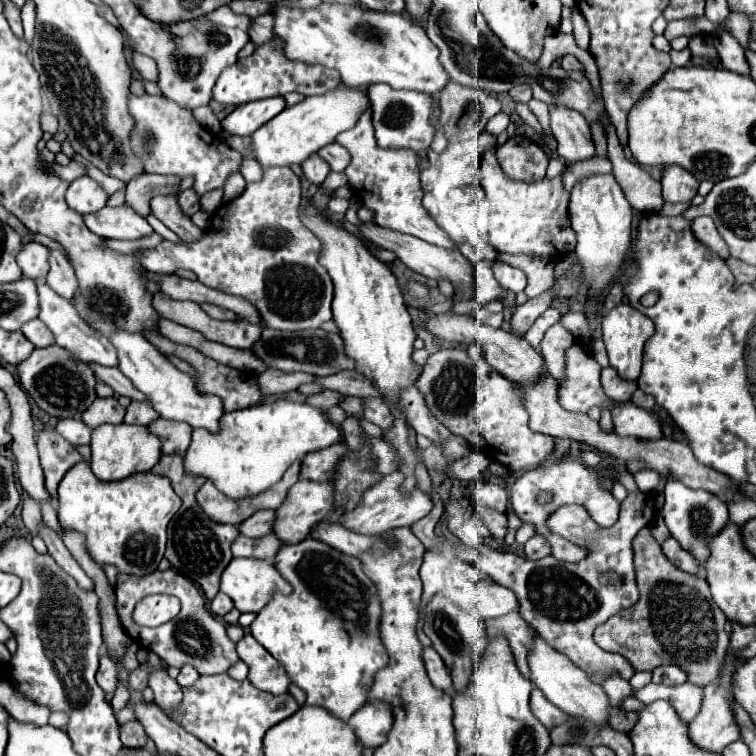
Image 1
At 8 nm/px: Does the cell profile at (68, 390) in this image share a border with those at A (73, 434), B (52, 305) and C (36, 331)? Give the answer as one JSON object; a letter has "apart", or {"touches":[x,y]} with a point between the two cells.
{"A":{"touches":[69,417]},"B":{"touches":[72,354]},"C":{"touches":[46,346]}}

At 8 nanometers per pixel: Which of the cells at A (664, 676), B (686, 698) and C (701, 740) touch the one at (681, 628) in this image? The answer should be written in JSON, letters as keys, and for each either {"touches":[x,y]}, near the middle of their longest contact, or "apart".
{"A":{"touches":[674,665]},"B":{"touches":[695,685]},"C":{"touches":[721,673]}}

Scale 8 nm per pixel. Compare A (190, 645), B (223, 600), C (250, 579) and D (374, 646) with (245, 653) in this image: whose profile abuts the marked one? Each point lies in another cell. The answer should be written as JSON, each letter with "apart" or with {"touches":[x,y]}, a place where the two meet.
{"A":{"touches":[236,651]},"B":"apart","C":"apart","D":{"touches":[272,656]}}

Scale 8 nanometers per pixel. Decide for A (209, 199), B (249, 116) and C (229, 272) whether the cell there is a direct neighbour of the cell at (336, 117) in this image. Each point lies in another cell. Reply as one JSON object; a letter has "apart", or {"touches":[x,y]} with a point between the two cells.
{"A":"apart","B":{"touches":[267,121]},"C":{"touches":[278,166]}}

